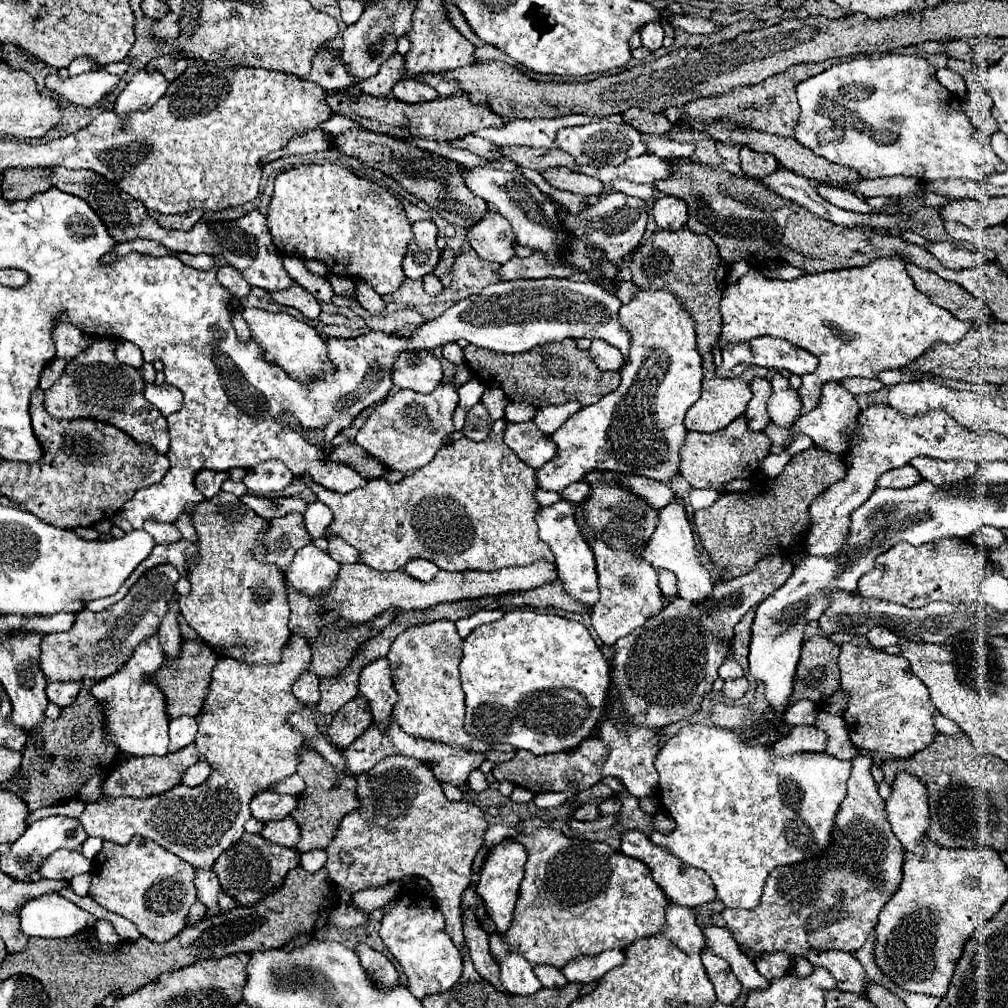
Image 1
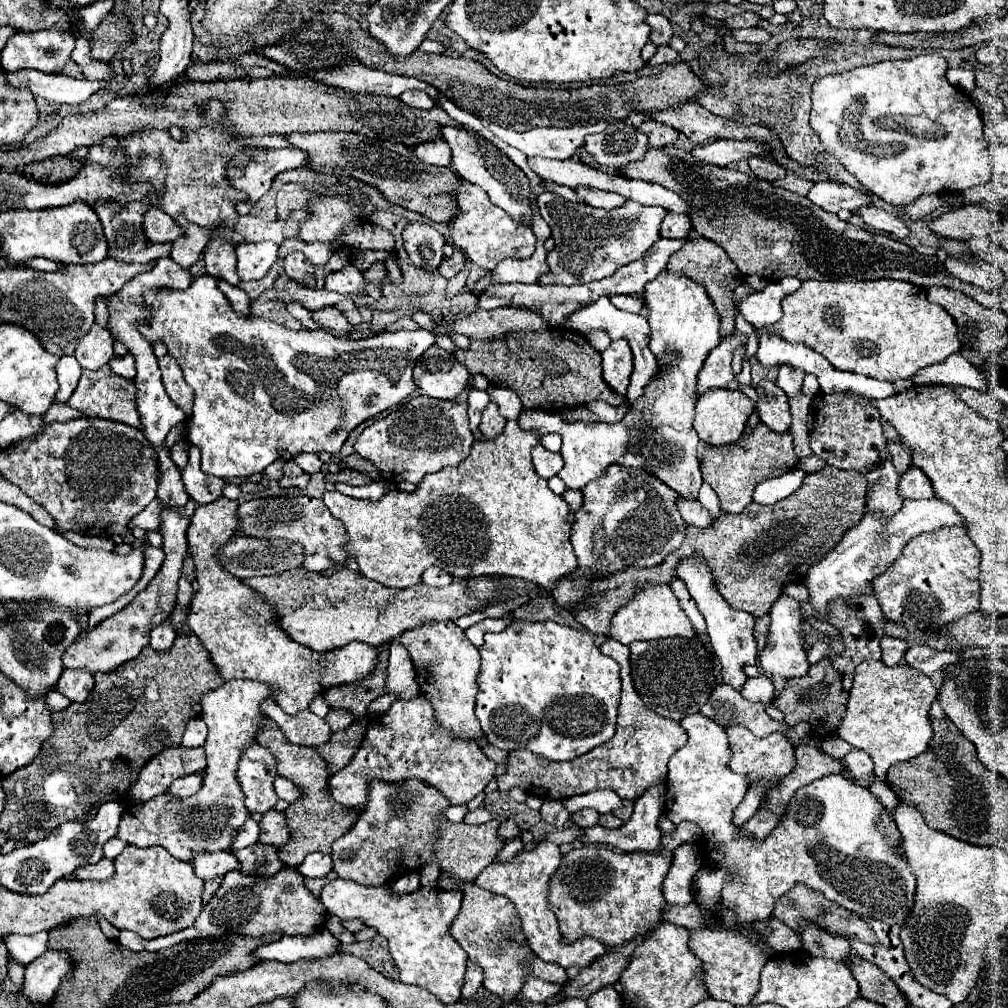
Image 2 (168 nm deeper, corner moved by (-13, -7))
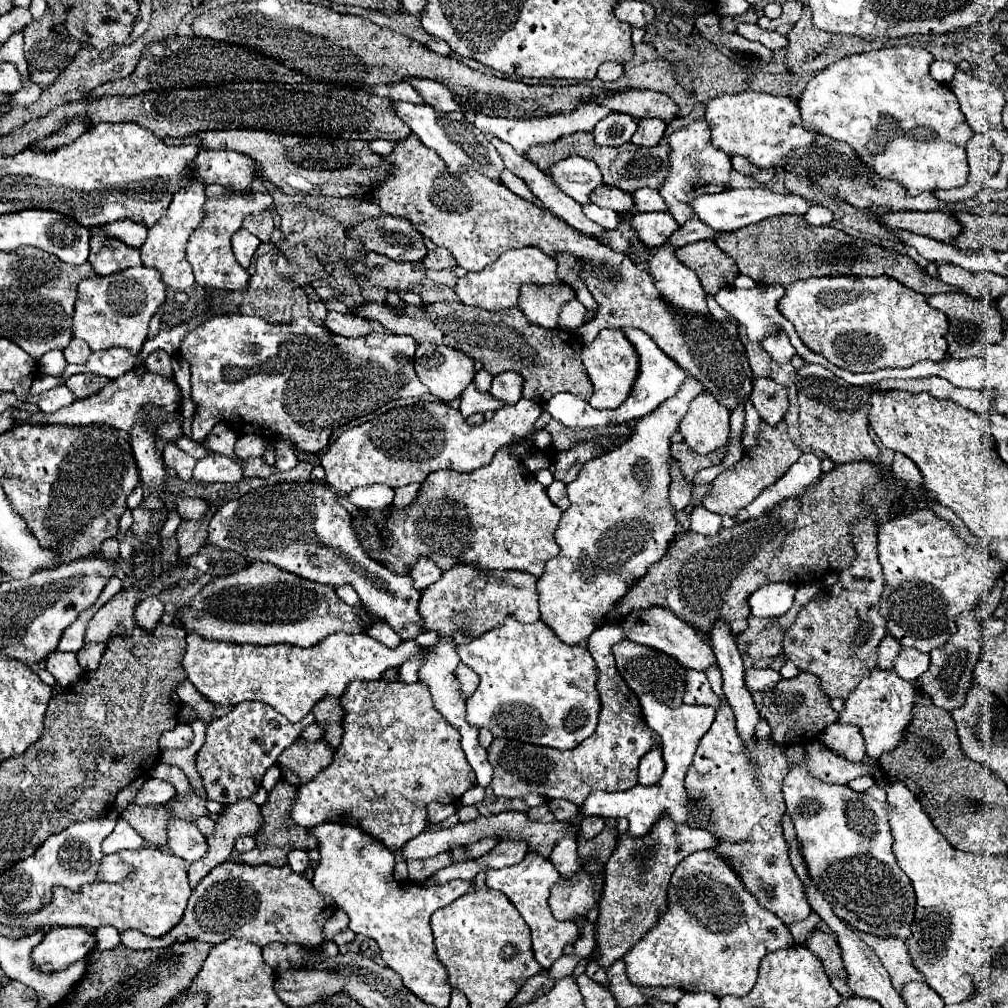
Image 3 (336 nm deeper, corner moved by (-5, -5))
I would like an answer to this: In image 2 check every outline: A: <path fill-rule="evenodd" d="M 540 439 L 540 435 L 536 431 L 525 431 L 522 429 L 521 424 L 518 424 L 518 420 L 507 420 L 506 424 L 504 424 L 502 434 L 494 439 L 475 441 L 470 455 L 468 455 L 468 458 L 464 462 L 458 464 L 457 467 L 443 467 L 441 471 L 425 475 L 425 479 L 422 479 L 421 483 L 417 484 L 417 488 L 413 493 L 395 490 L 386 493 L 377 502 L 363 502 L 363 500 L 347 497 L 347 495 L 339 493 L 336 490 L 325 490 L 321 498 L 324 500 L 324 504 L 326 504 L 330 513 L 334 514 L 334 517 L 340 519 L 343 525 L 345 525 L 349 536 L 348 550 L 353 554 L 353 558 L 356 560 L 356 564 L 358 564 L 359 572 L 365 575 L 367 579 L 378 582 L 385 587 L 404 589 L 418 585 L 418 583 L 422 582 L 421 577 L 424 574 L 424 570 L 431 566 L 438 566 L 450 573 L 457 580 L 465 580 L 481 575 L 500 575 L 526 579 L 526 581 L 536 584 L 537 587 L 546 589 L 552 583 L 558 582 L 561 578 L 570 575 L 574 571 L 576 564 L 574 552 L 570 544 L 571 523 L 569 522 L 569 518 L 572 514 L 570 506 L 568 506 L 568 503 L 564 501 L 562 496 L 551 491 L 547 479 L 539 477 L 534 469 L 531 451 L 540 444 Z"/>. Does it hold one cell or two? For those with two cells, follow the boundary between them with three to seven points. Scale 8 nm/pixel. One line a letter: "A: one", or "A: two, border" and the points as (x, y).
A: one

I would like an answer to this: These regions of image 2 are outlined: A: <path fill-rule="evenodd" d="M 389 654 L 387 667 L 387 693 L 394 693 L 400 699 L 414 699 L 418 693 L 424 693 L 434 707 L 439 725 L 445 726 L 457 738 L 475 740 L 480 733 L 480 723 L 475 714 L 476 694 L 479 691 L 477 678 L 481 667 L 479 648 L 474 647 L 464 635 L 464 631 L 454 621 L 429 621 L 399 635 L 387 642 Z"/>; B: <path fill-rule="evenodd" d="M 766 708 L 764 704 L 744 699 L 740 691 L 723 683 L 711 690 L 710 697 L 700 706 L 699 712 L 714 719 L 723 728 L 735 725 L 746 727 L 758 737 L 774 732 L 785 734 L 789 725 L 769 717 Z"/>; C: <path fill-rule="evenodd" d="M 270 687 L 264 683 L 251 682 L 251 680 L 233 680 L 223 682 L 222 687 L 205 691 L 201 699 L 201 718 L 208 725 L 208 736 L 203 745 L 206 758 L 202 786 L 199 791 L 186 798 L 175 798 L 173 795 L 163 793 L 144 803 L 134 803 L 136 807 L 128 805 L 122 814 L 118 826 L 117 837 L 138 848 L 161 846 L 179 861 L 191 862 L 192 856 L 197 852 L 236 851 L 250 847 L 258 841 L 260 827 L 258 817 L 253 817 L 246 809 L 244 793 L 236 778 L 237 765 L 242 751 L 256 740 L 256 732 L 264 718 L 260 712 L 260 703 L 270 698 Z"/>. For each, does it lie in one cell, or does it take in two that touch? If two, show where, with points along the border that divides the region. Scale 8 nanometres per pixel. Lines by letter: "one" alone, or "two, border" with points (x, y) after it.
A: two, border (397, 638), (409, 655), (415, 673), (414, 679), (420, 691)
B: one
C: two, border (251, 816), (235, 831), (229, 844), (230, 849)

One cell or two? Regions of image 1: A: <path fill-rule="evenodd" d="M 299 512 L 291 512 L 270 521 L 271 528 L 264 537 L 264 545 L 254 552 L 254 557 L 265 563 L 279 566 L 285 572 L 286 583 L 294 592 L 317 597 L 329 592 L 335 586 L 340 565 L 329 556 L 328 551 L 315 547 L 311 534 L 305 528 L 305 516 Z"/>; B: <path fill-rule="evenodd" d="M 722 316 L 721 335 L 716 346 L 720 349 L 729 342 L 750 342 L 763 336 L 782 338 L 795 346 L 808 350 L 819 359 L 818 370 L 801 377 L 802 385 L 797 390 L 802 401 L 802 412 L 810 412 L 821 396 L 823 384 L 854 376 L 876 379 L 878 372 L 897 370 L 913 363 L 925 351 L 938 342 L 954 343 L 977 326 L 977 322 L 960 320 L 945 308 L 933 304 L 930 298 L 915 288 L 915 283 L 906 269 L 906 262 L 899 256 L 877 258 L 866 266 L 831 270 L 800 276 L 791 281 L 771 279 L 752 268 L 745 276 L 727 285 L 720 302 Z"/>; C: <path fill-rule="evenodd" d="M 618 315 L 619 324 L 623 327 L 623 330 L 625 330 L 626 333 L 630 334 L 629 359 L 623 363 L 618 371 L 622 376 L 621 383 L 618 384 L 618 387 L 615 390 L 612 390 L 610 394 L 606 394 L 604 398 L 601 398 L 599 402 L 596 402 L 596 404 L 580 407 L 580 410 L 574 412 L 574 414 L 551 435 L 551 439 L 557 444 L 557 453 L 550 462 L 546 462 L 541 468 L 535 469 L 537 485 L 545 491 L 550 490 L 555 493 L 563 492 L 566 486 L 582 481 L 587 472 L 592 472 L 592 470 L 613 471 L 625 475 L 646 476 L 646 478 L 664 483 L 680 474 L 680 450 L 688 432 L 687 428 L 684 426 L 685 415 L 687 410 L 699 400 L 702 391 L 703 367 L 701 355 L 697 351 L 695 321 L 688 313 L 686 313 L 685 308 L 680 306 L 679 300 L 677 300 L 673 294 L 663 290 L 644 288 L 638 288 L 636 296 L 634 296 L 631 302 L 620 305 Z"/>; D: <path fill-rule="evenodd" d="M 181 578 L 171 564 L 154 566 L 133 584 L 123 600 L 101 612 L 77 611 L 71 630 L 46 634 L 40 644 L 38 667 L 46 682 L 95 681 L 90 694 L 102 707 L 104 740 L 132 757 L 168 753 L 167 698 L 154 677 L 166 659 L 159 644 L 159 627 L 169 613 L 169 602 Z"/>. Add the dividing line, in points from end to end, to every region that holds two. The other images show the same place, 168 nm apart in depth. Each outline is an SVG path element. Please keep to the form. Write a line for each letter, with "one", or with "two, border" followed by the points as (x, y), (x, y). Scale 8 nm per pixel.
A: two, border (311, 542), (301, 547), (283, 570)
B: one
C: one
D: two, border (157, 635), (155, 634), (147, 638), (119, 670), (95, 681)

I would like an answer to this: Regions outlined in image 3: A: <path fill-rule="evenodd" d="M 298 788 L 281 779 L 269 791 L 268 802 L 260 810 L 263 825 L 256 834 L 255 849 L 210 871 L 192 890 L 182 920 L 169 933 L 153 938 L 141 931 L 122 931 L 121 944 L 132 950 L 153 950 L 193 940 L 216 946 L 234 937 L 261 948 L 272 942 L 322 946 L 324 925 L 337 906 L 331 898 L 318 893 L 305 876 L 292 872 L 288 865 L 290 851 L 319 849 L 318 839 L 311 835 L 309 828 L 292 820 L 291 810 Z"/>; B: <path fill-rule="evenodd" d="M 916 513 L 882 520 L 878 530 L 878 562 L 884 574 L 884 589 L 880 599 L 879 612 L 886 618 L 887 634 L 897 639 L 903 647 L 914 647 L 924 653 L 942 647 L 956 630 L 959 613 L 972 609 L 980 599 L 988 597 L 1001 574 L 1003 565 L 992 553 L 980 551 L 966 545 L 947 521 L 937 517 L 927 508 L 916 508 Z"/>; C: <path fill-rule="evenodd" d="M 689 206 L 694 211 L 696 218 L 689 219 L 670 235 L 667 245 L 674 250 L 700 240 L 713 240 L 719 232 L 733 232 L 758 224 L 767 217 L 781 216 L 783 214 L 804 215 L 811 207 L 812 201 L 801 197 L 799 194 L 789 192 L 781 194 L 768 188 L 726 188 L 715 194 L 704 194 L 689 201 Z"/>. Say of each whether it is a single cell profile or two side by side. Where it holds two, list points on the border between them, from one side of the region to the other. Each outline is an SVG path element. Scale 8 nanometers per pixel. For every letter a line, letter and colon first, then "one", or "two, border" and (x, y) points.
A: two, border (237, 859), (256, 865), (287, 865)
B: one
C: two, border (696, 218), (699, 218), (717, 233)

